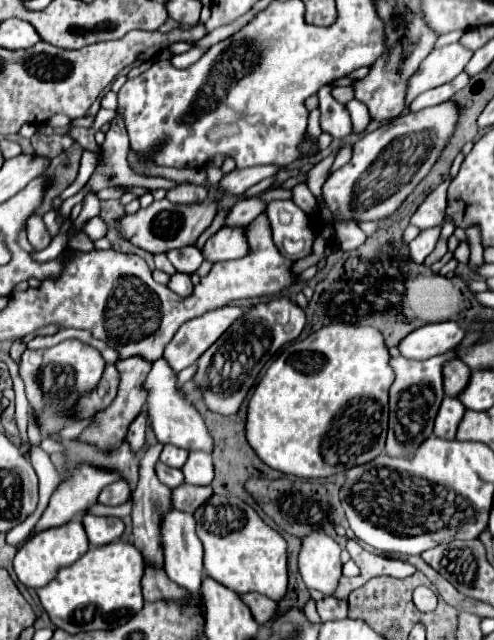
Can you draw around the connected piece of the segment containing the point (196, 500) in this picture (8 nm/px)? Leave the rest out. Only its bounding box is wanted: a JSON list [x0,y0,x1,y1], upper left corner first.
[172,483,212,513]

